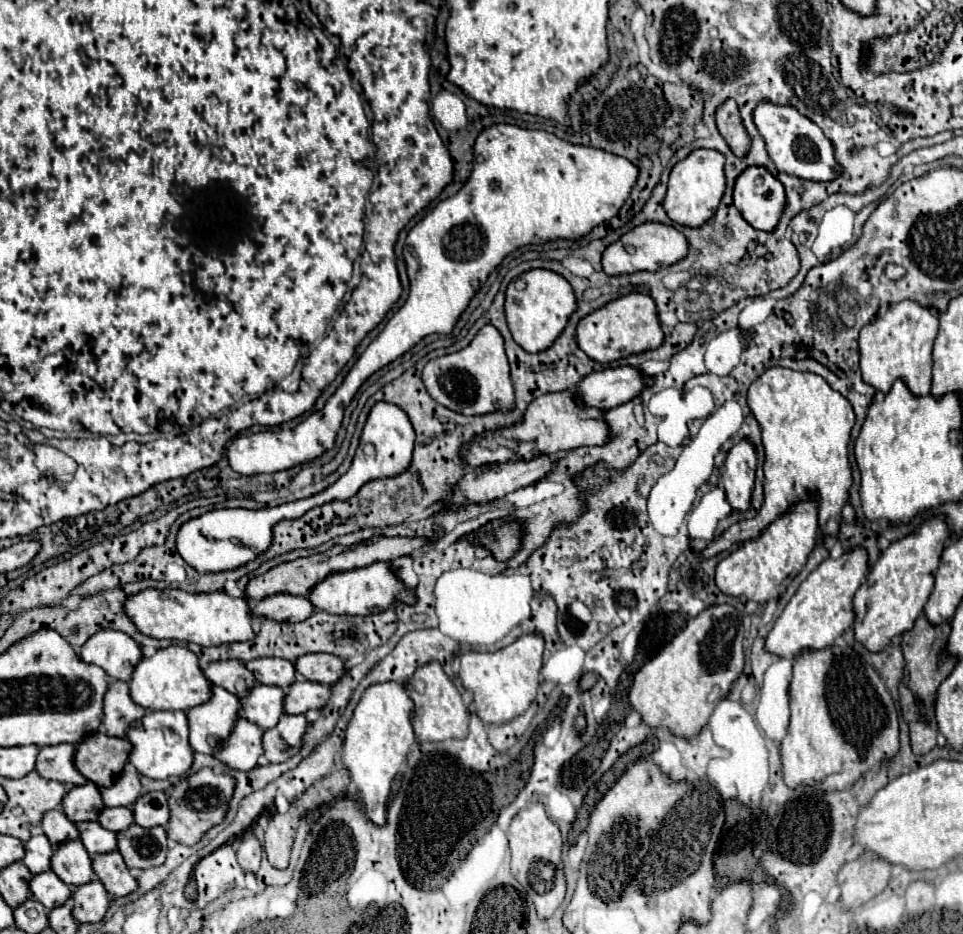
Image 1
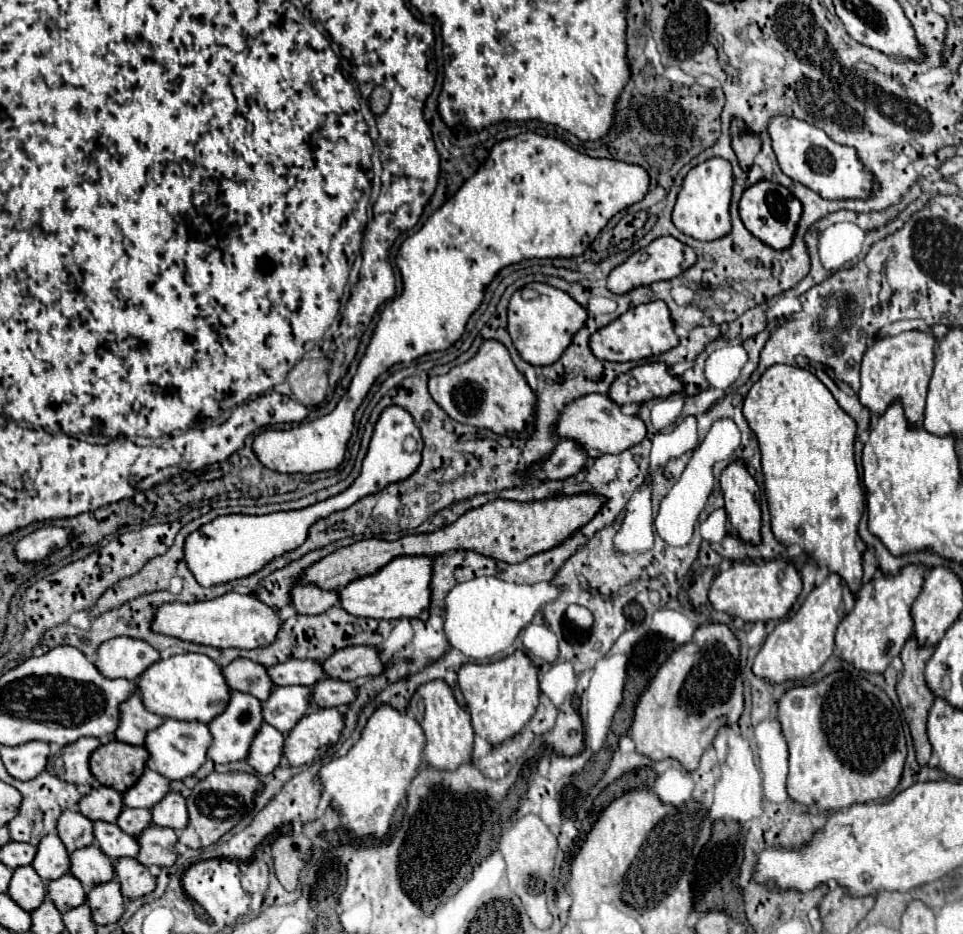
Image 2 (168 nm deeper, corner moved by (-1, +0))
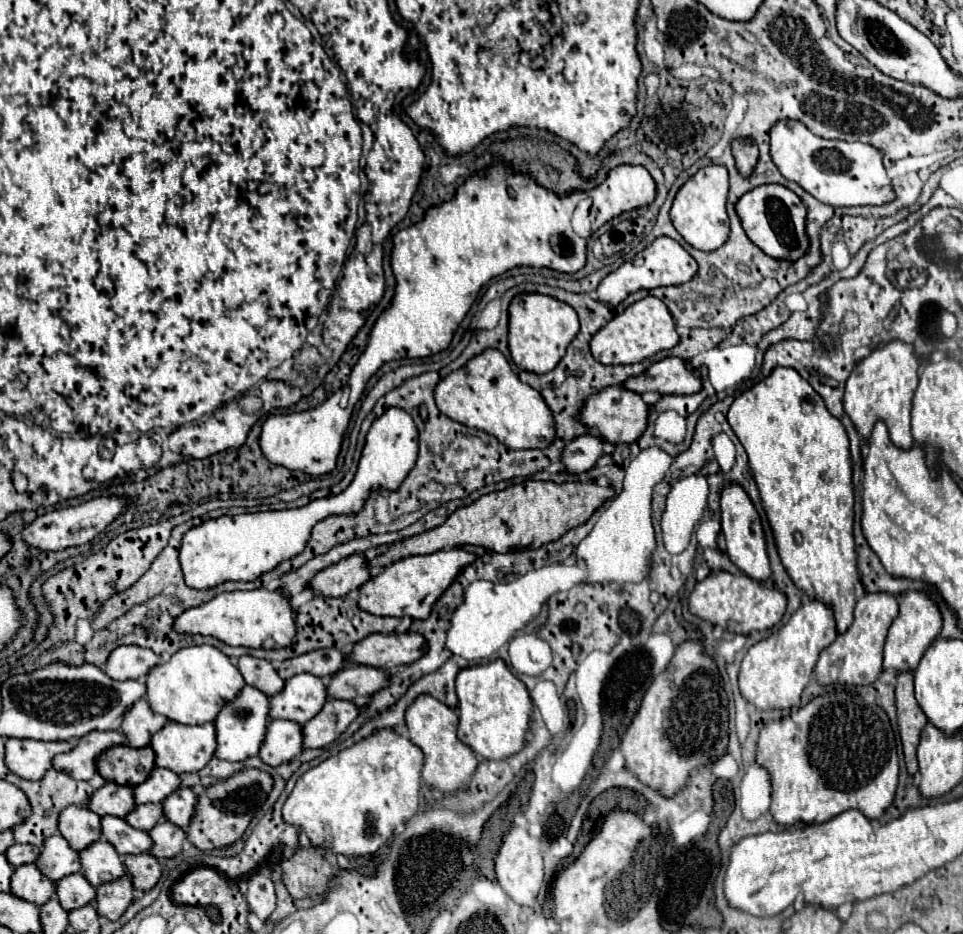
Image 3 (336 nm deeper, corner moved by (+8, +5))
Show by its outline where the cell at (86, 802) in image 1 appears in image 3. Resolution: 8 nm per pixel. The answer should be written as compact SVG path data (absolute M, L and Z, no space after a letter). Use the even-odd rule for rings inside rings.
M114 782L104 784L102 788L98 788L92 798L88 808L100 816L112 814L112 816L120 816L126 818L134 808L134 788L132 786L120 786Z

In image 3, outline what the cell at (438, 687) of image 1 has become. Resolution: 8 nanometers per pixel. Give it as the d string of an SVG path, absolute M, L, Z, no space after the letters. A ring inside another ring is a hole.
M424 694L414 700L414 704L406 712L406 728L412 744L416 744L424 754L424 770L422 782L430 790L438 790L440 794L456 794L460 790L470 788L470 780L474 768L480 764L480 758L472 752L470 746L462 744L456 736L458 716L452 708L438 702L436 698Z

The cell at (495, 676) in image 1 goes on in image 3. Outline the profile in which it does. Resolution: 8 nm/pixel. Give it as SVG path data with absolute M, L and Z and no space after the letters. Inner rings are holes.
M502 660L486 666L464 668L456 676L458 694L458 738L486 760L506 760L526 744L526 732L532 716L532 700L526 686L510 672Z

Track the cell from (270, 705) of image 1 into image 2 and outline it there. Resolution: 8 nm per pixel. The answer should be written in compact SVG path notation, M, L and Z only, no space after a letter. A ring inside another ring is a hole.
M273 687L269 699L263 703L263 719L275 729L289 733L295 723L311 711L309 687Z

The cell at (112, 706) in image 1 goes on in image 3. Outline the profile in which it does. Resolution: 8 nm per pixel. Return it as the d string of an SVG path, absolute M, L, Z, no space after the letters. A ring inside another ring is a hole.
M142 698L126 712L122 722L122 732L126 734L130 746L144 748L150 744L150 736L154 736L154 732L164 728L168 722L170 720L166 716L152 712L150 704Z

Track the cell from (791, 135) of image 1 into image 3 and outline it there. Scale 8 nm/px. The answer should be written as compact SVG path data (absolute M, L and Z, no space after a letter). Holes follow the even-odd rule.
M782 120L772 128L770 154L786 180L800 184L806 192L828 206L882 206L896 200L892 182L882 164L882 152L862 142L826 140L812 134L802 122Z

